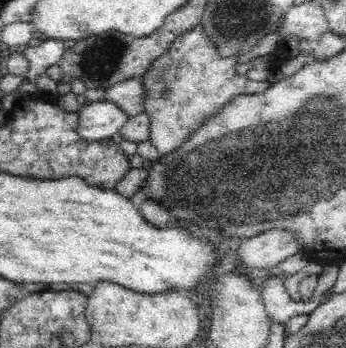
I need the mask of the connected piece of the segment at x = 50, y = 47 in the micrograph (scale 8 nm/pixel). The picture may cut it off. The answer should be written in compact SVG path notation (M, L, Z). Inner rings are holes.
M47 39L39 46L26 46L23 56L29 62L27 81L35 83L37 79L62 58L65 46L63 41Z

